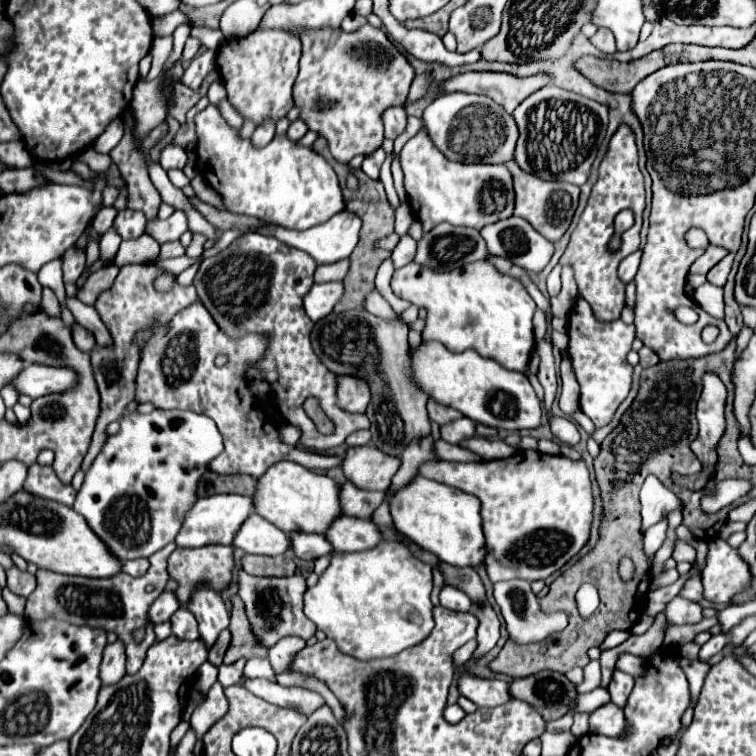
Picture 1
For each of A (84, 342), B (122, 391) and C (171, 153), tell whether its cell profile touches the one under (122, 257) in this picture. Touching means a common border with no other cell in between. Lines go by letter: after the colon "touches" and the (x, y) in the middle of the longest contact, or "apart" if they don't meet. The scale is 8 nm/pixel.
A: apart
B: touches (136, 262)
C: apart

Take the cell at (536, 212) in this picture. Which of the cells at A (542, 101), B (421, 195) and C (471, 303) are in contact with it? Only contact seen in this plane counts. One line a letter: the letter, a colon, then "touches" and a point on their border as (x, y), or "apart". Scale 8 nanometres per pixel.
A: touches (543, 179)
B: touches (513, 187)
C: apart

